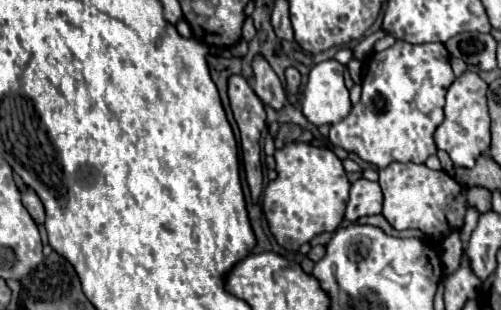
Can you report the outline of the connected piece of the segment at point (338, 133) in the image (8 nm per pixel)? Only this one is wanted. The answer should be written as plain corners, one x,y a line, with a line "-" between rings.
396,40
394,46
390,46
384,52
374,52
366,62
366,72
362,80
362,98
356,106
352,106
346,118
330,126
330,142
334,146
342,146
346,152
360,156
364,162
370,162
376,168
386,168
394,160
424,164
430,154
436,154
432,132
444,118
442,112
444,94
452,82
454,74
450,68
450,54
444,48
444,44
440,42
410,44
404,40

